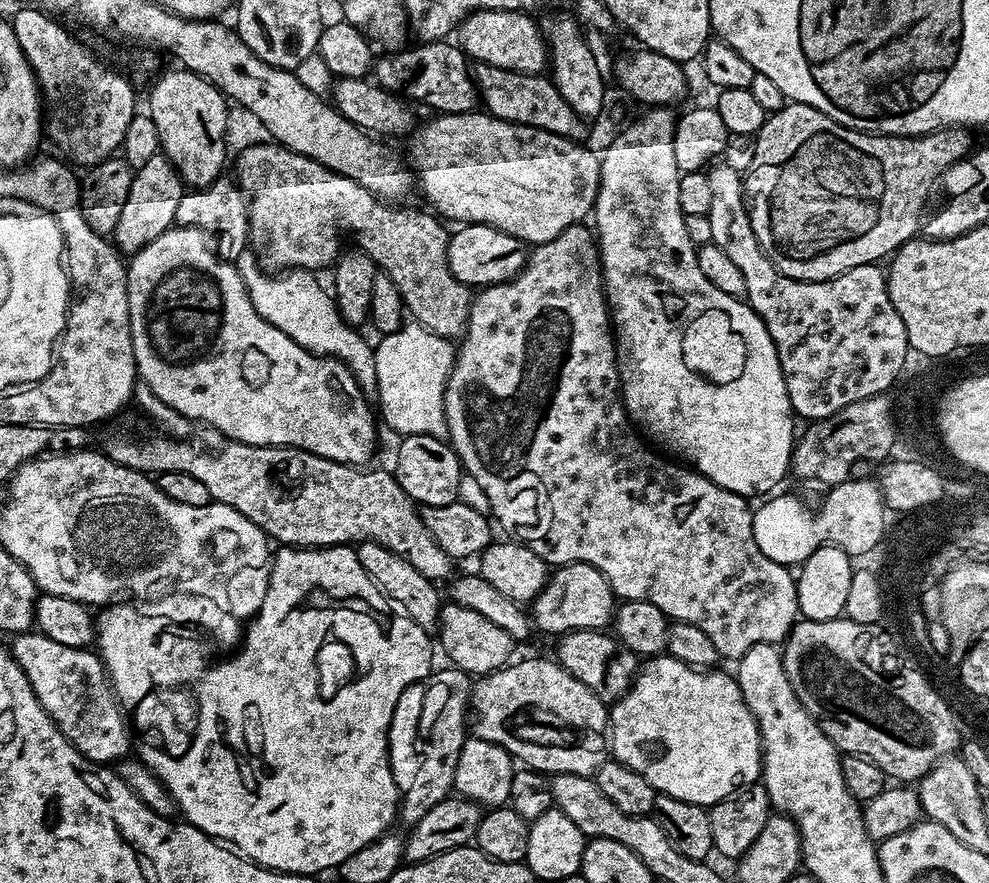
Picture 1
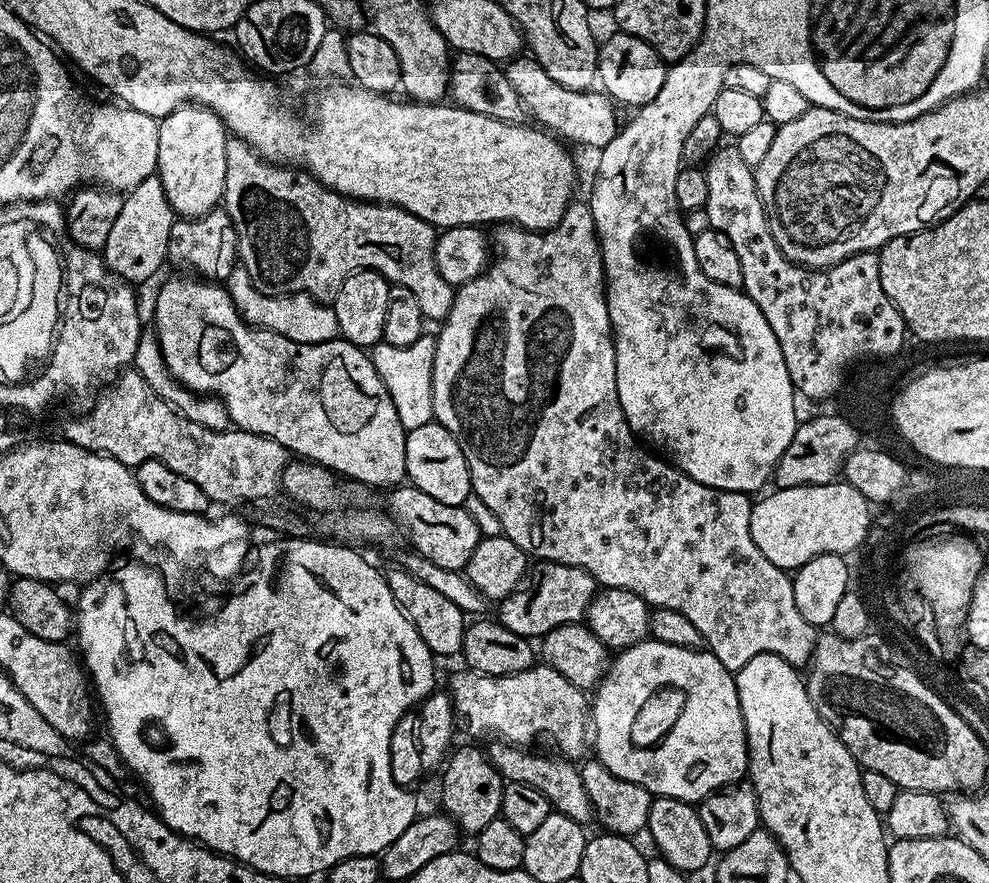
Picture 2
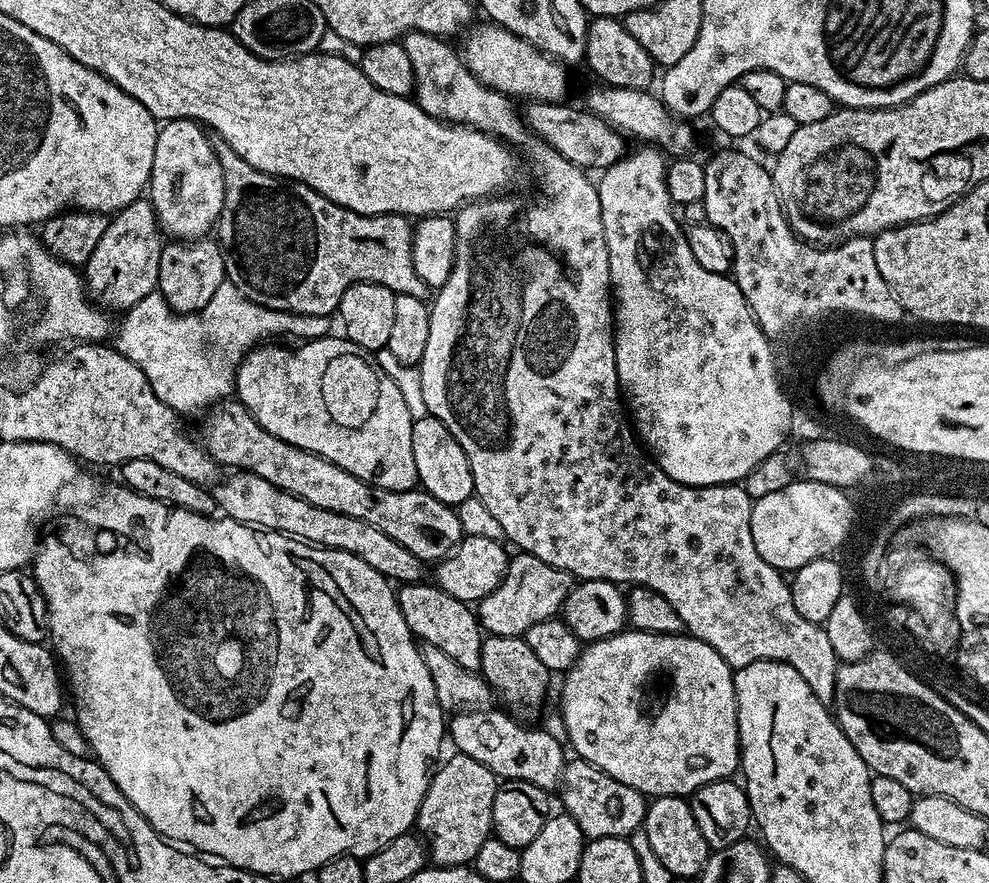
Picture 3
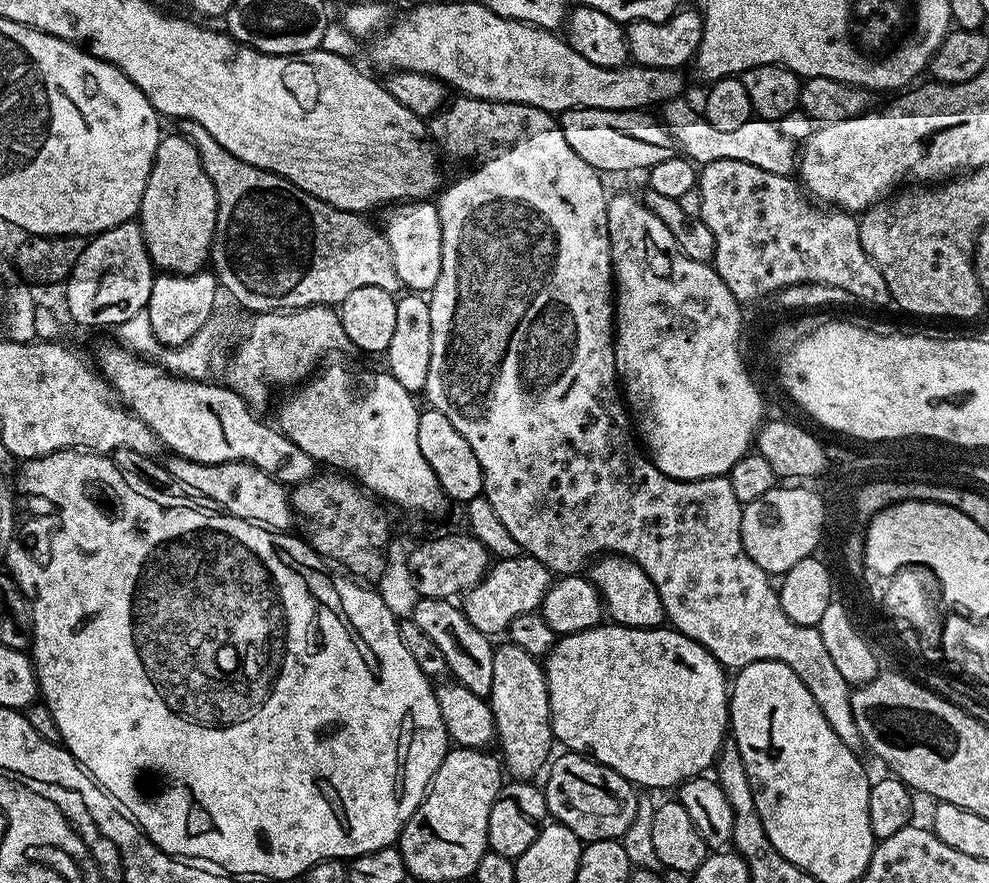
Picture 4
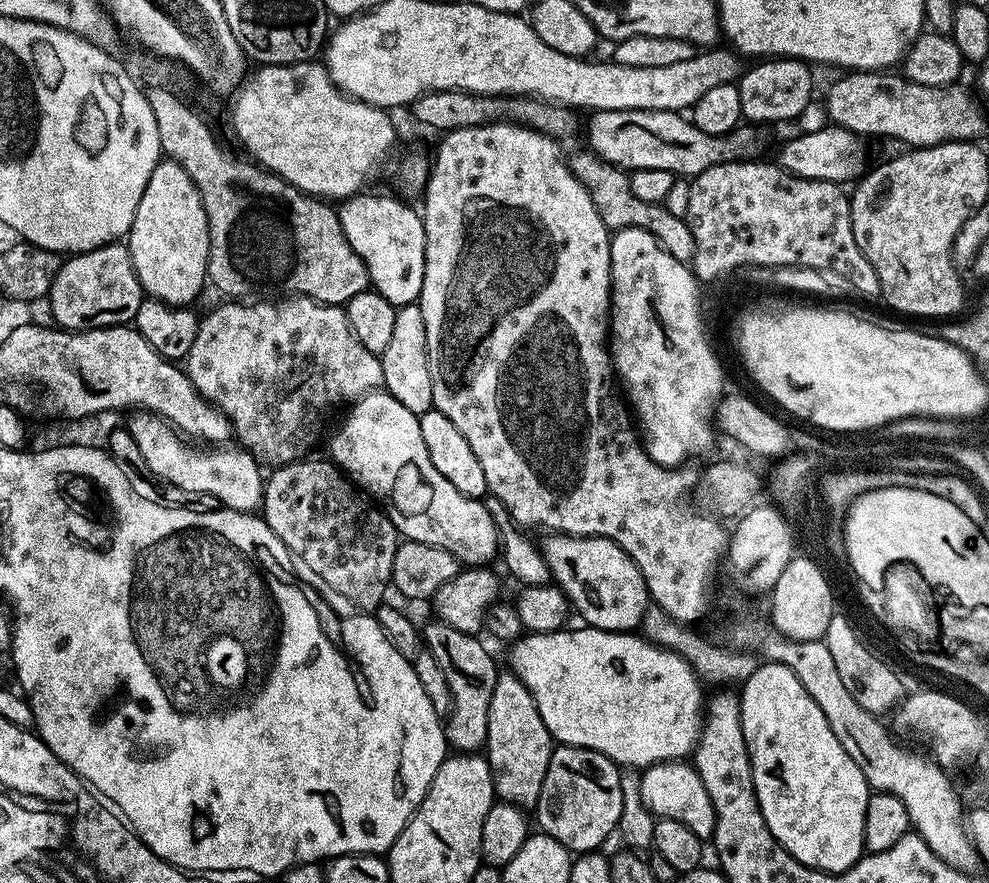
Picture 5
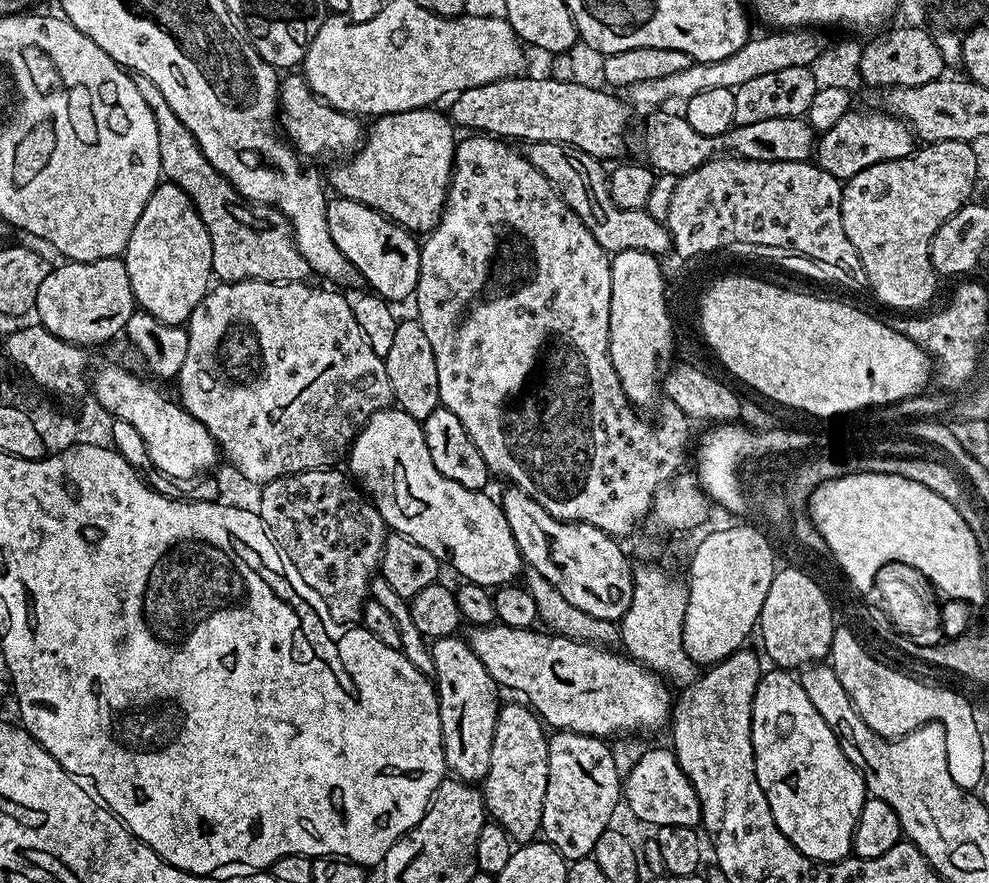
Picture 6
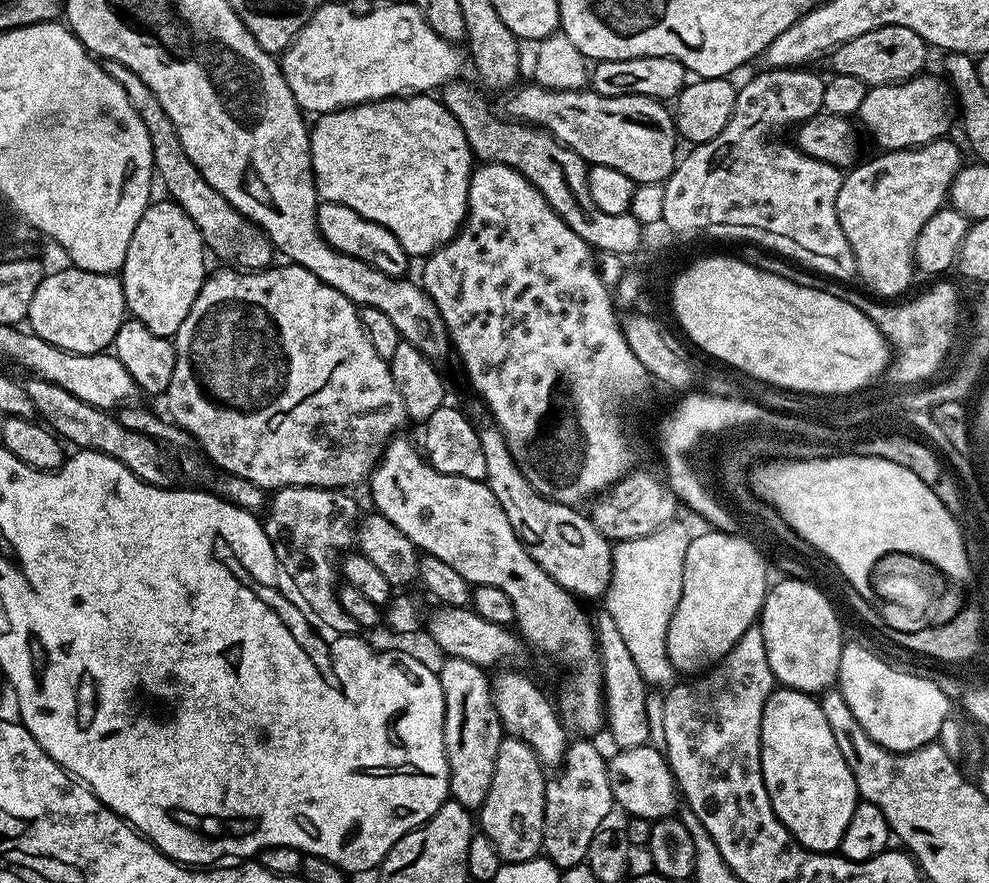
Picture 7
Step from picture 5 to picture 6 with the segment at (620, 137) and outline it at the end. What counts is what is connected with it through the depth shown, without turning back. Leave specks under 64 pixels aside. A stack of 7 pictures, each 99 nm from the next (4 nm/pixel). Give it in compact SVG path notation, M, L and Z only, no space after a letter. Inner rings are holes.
M656 110L644 124L644 152L647 163L651 165L657 173L668 172L677 178L684 176L687 172L692 172L698 166L702 166L707 160L725 156L738 156L741 160L757 160L758 162L798 162L808 160L813 155L814 145L818 139L818 133L804 116L767 116L758 122L749 124L736 124L728 128L717 136L707 136L698 134L690 122L684 120L683 115L668 110Z

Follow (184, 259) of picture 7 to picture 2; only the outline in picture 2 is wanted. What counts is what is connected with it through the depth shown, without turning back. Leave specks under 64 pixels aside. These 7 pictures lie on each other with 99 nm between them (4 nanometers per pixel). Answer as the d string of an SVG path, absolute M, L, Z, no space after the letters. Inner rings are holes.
M186 104L163 117L159 125L155 175L160 177L173 213L180 218L206 214L224 198L226 142L229 137L224 123L209 108Z

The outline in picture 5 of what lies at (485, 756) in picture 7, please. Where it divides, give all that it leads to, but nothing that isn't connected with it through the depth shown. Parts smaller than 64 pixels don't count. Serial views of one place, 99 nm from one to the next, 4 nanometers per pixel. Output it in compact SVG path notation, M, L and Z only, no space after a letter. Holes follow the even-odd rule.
M439 622L431 623L423 625L422 640L434 662L442 666L442 674L446 674L446 686L450 686L452 710L446 717L448 743L460 754L479 753L484 747L488 733L490 698L498 667L496 668L495 662L492 661L491 654L484 649L480 638L462 634L462 630L454 630L454 626L446 626Z

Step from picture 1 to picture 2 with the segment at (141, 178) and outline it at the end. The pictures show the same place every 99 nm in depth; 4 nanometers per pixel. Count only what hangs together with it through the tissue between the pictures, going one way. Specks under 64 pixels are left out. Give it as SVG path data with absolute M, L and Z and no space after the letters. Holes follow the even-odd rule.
M154 174L138 182L138 186L124 196L122 210L106 237L106 246L102 250L104 264L133 286L150 279L160 267L165 267L173 219L174 213L166 198L166 190L162 190L160 177Z

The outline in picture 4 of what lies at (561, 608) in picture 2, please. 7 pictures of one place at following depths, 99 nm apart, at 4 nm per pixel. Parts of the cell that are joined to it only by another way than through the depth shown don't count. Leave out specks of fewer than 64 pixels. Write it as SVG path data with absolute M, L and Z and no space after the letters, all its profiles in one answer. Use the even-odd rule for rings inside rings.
M521 554L505 560L497 559L483 578L469 592L463 593L462 607L466 618L470 618L470 626L489 638L496 638L499 632L500 635L507 633L510 622L514 622L518 614L539 609L553 579L548 567L533 556Z

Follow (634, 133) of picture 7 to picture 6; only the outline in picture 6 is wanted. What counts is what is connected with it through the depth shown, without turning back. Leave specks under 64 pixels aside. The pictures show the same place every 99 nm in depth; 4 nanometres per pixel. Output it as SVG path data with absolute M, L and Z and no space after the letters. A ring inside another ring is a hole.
M517 74L515 76L507 76L506 78L502 78L501 80L495 80L494 82L490 82L489 84L483 84L482 86L470 86L466 90L462 90L461 92L455 93L451 97L450 103L452 103L452 112L450 111L450 119L453 125L459 126L464 130L475 130L480 134L487 134L490 136L495 136L497 138L503 138L509 142L520 142L516 140L524 140L523 142L558 142L559 144L569 144L570 146L574 146L578 150L582 150L586 154L590 154L595 160L601 162L609 162L608 160L615 161L617 158L615 156L620 156L624 152L624 135L628 132L628 108L629 105L625 103L623 99L619 100L616 95L611 91L605 90L603 87L600 88L591 88L588 84L576 84L577 81L575 79L571 80L557 80L555 78L547 78L548 80L539 80L536 76L524 76L525 74Z

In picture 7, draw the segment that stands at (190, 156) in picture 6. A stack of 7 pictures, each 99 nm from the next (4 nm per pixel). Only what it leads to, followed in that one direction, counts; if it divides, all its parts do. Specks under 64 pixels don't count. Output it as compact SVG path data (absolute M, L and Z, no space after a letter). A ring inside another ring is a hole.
M107 60L103 65L106 72L118 82L118 86L126 90L126 98L130 98L134 110L142 118L142 126L146 126L146 134L150 134L155 175L159 183L160 180L164 183L164 188L168 191L165 193L175 200L178 206L182 206L186 214L190 214L194 226L198 226L202 234L205 249L211 255L213 252L224 263L221 265L232 270L263 270L269 267L273 263L272 256L274 257L271 240L255 222L234 210L234 206L230 206L230 202L226 202L226 198L222 198L222 194L218 194L218 190L214 190L214 186L210 186L206 178L202 178L198 166L194 166L194 162L186 158L186 150L182 150L182 142L178 138L174 122L170 122L166 110L162 110L162 102L154 98L154 90L150 90L150 86L142 82L142 78L138 78L121 63Z

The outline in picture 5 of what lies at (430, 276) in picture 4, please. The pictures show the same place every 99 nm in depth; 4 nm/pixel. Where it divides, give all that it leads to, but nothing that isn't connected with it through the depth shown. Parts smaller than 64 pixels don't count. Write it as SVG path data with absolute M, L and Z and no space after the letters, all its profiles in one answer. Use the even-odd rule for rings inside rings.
M357 194L349 196L347 200L339 205L338 215L342 222L342 232L346 234L346 242L362 258L362 262L368 271L368 279L371 287L386 302L393 306L404 308L408 304L419 301L422 290L422 278L426 274L426 230L424 229L424 218L419 211L416 212L403 199L395 200L392 196L364 196Z

